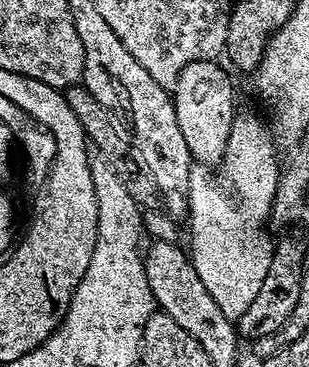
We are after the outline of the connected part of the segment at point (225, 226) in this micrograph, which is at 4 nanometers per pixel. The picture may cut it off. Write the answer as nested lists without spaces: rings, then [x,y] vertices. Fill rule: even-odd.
[[[240,112],[229,131],[229,143],[225,147],[225,156],[221,172],[227,176],[231,184],[231,193],[214,177],[207,167],[195,167],[191,171],[191,186],[187,200],[187,212],[191,221],[191,249],[189,256],[197,275],[201,275],[201,283],[205,283],[205,291],[213,295],[213,303],[221,307],[221,315],[225,315],[232,323],[238,322],[241,315],[257,299],[257,291],[261,291],[261,283],[265,279],[265,271],[269,271],[269,263],[273,252],[272,238],[263,237],[263,224],[268,224],[271,216],[271,204],[275,201],[275,188],[279,185],[281,161],[275,158],[275,141],[272,130],[259,125],[259,117],[255,113]],[[259,189],[259,213],[250,211]]]

